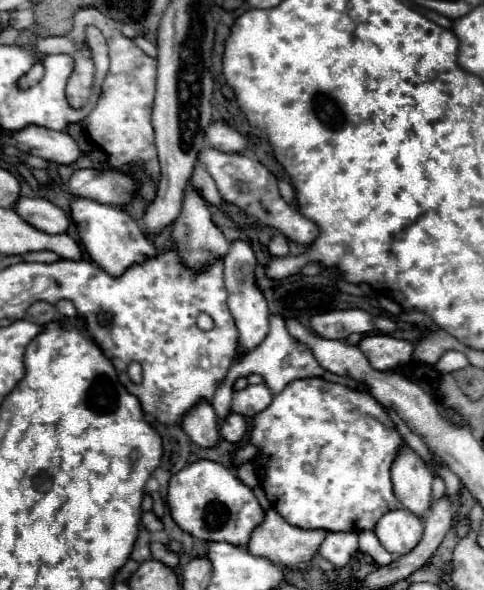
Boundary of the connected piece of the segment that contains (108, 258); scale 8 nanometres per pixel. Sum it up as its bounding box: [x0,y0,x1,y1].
[70,197,156,275]

